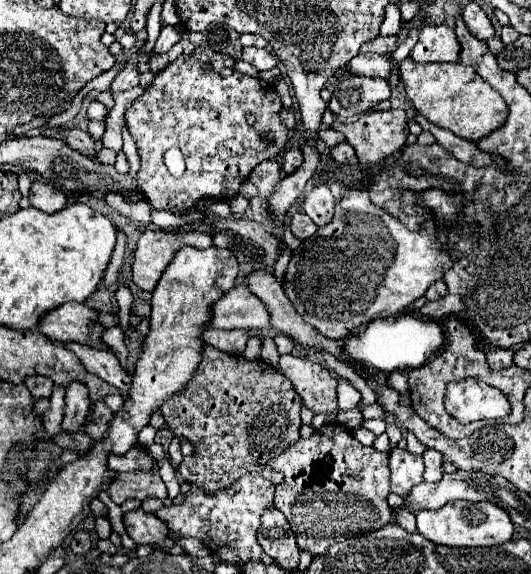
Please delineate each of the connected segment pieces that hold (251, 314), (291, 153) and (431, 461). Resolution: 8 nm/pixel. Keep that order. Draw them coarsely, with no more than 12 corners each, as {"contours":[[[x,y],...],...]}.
{"contours":[[[234,286],[212,304],[208,328],[268,328],[264,304]],[[292,146],[282,154],[286,174],[302,164],[300,148]],[[436,450],[422,454],[426,482],[442,476],[442,456]]]}

